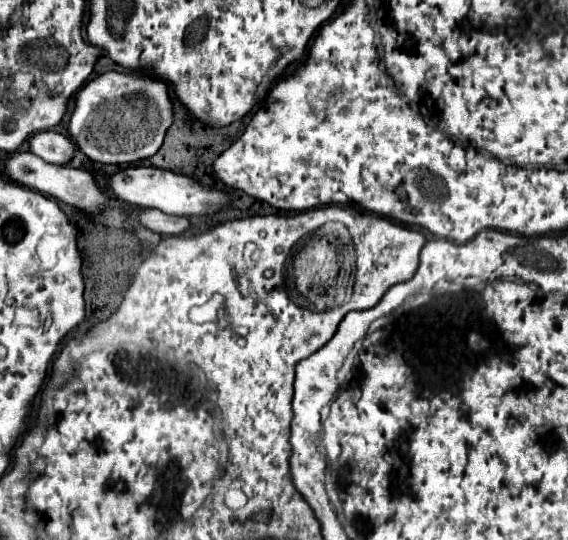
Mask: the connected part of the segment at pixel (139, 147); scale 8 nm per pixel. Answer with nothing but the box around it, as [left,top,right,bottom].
[68,71,172,165]

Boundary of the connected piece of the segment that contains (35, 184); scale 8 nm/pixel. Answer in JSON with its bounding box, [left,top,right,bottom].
[4,151,104,213]

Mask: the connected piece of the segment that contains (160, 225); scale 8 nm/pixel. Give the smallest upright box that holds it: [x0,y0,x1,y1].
[136,209,190,235]

